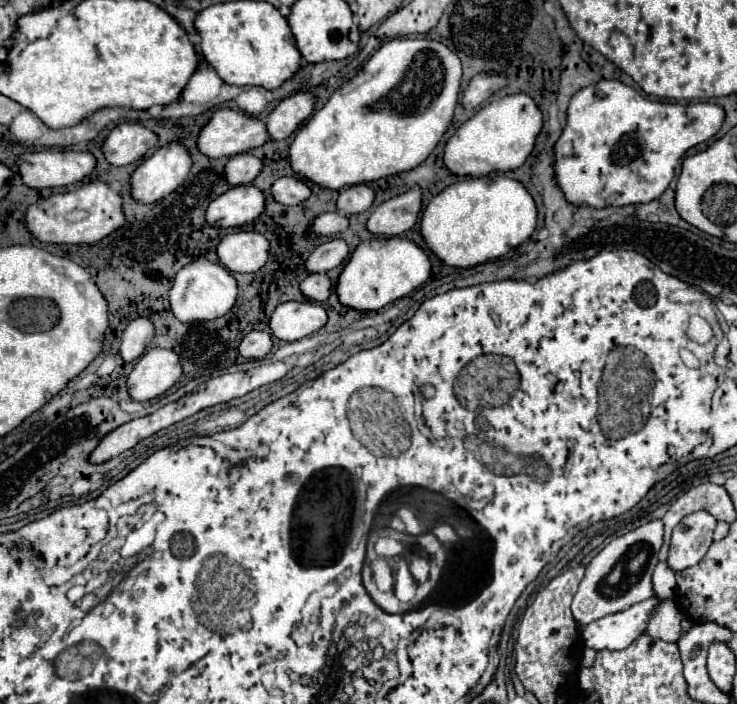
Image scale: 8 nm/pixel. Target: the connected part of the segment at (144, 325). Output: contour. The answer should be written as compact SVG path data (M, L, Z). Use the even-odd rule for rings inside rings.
M148 318L132 320L122 334L122 342L120 342L122 360L134 362L136 358L140 358L146 352L146 348L150 346L152 338L154 338L154 326Z

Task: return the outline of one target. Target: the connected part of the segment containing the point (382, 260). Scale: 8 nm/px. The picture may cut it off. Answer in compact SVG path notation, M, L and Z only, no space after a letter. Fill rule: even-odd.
M372 238L362 242L348 258L336 292L344 306L356 310L378 310L422 286L430 276L430 258L426 252L404 238Z

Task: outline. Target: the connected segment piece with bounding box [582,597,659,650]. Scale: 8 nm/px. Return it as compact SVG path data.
M655 597L646 599L624 612L604 616L582 630L584 644L594 650L624 650L646 632L650 614L658 604Z

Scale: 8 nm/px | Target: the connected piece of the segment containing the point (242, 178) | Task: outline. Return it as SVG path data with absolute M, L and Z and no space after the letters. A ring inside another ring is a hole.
M252 154L232 156L226 164L226 180L230 186L250 184L262 172L262 160Z

